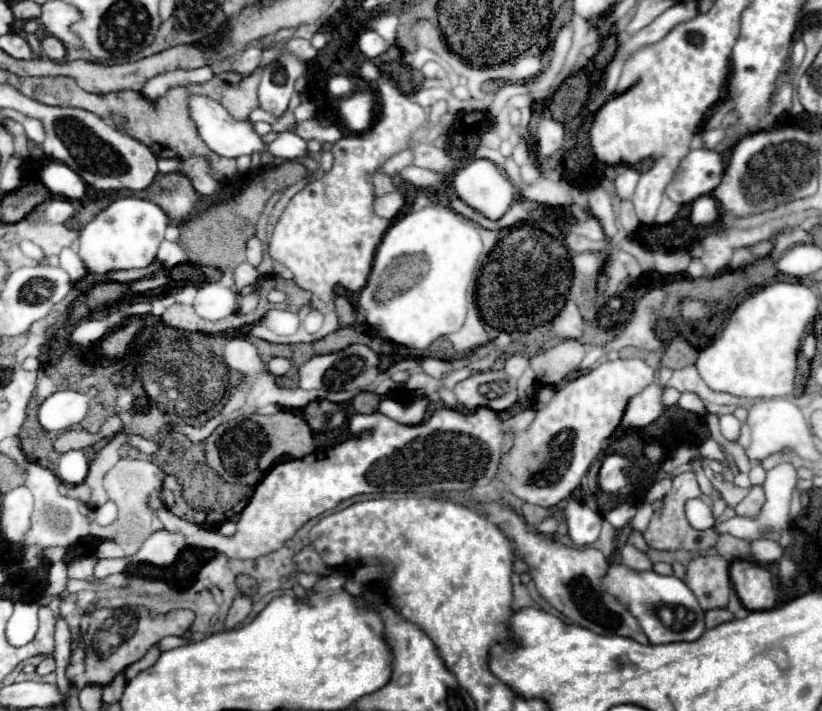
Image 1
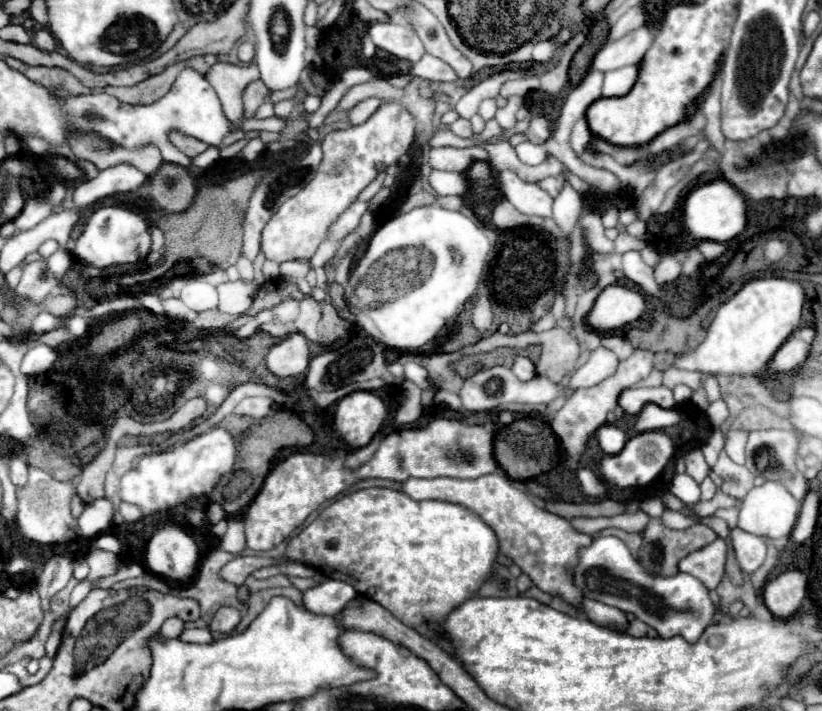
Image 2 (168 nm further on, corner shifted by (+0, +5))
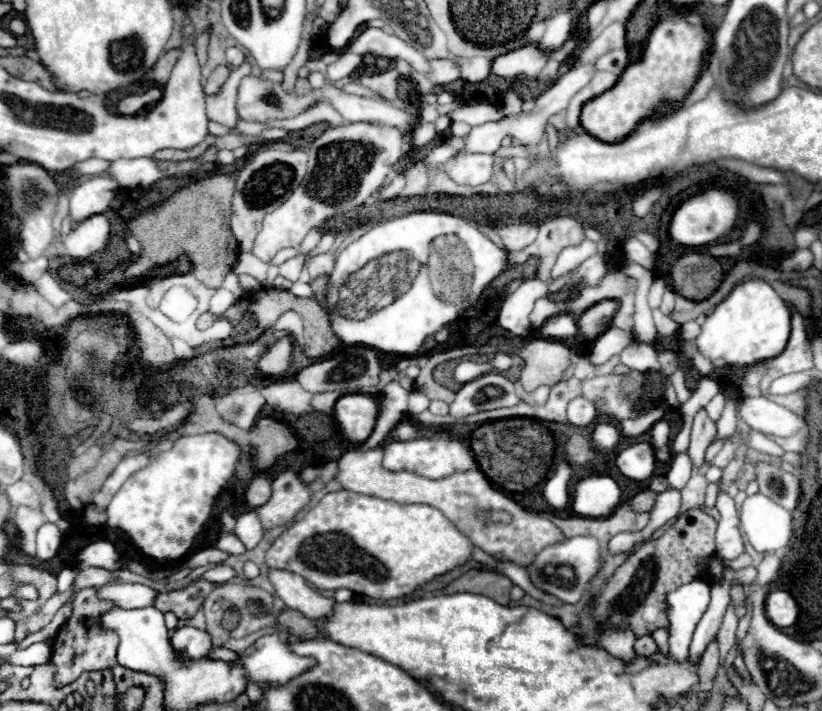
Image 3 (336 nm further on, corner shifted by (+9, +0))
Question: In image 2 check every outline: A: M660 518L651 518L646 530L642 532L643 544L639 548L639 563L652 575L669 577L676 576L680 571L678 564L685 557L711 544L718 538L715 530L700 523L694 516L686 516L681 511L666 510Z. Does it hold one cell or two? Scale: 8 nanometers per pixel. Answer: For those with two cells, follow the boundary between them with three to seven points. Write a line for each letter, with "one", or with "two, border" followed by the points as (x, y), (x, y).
A: two, border (660, 518), (663, 524), (674, 529), (681, 529), (699, 523)

